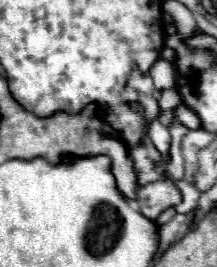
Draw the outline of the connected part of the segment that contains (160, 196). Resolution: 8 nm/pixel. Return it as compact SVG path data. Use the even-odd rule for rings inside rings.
M160 180L142 186L138 192L138 202L140 202L140 212L146 218L156 220L166 208L176 206L180 202L180 192L176 190L172 180Z

